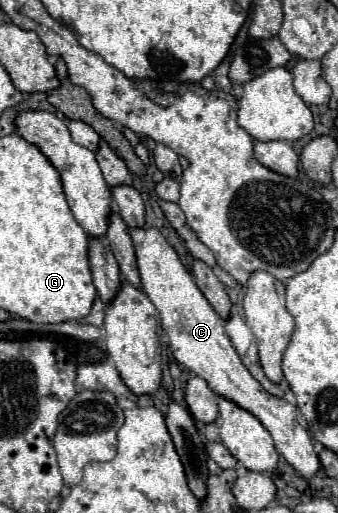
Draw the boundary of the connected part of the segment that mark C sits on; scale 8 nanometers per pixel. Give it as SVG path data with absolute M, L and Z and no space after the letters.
M128 228L128 234L136 248L138 272L142 280L142 288L160 312L162 328L170 338L170 352L178 364L192 370L196 376L204 378L212 392L234 402L236 406L248 410L252 416L260 420L260 424L274 438L276 450L296 468L296 472L304 478L316 474L320 462L312 448L310 432L298 422L296 406L288 404L284 398L276 398L268 394L246 370L240 356L236 354L226 330L224 320L212 310L204 294L198 290L194 278L180 262L174 248L166 242L158 228Z

